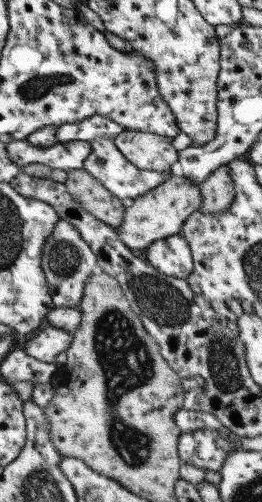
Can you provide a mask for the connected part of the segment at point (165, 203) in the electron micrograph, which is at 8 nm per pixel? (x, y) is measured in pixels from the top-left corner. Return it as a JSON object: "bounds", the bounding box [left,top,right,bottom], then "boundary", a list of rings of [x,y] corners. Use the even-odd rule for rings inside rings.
{"bounds":[115,171,201,255],"boundary":[[[175,171],[147,193],[124,203],[121,223],[115,228],[118,238],[135,254],[141,255],[153,241],[175,235],[186,217],[198,211],[201,198],[198,185],[188,182]]]}

